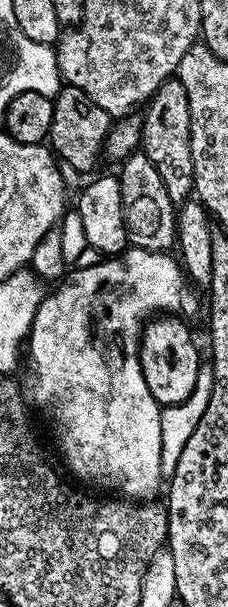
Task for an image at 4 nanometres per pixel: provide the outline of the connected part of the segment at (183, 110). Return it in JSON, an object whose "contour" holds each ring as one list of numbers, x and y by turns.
{"contour":[[167,80,145,103,142,120,141,153,156,164,156,172,160,172,160,180,164,180,164,188,168,188,168,196,175,204,181,204,194,194,194,165,192,164,192,148,190,147,190,113,188,112,188,92,184,92,184,84,177,80]]}

